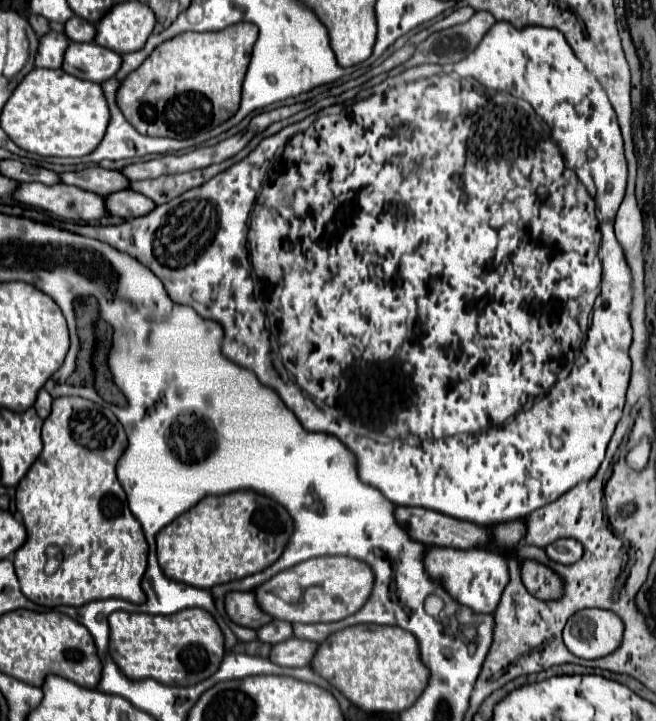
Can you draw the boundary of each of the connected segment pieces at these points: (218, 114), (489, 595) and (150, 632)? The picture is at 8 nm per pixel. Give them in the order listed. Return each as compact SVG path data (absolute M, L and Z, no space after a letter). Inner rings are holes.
M243 22L219 32L183 32L157 46L149 58L119 84L119 110L145 136L191 138L235 114L257 26Z
M427 546L423 554L423 566L433 582L439 582L443 590L461 606L471 608L475 614L493 614L509 578L509 558L503 554L487 554L487 550L443 550L443 546Z
M187 608L171 616L113 612L109 616L109 654L131 680L153 678L167 686L193 686L215 674L225 646L217 622L203 608Z

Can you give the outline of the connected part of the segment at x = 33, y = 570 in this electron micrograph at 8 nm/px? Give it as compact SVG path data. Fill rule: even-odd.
M63 396L53 400L51 414L43 422L41 438L43 452L27 470L15 492L15 506L21 512L27 530L25 544L13 554L21 592L31 602L49 608L83 606L85 602L105 598L121 598L133 604L143 604L145 594L141 590L141 578L147 568L147 542L141 524L131 514L125 492L115 476L115 464L127 448L123 426L109 408L85 398ZM49 546L61 546L67 554L65 566L61 566L55 574L45 574L45 552Z

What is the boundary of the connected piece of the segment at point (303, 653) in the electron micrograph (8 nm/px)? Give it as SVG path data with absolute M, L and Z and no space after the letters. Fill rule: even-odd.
M289 638L287 642L271 646L269 660L275 662L277 666L309 666L311 656L315 654L317 644L309 640L299 640L299 638Z

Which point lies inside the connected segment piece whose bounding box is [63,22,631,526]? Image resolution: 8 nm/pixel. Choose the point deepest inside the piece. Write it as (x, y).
(394, 263)

